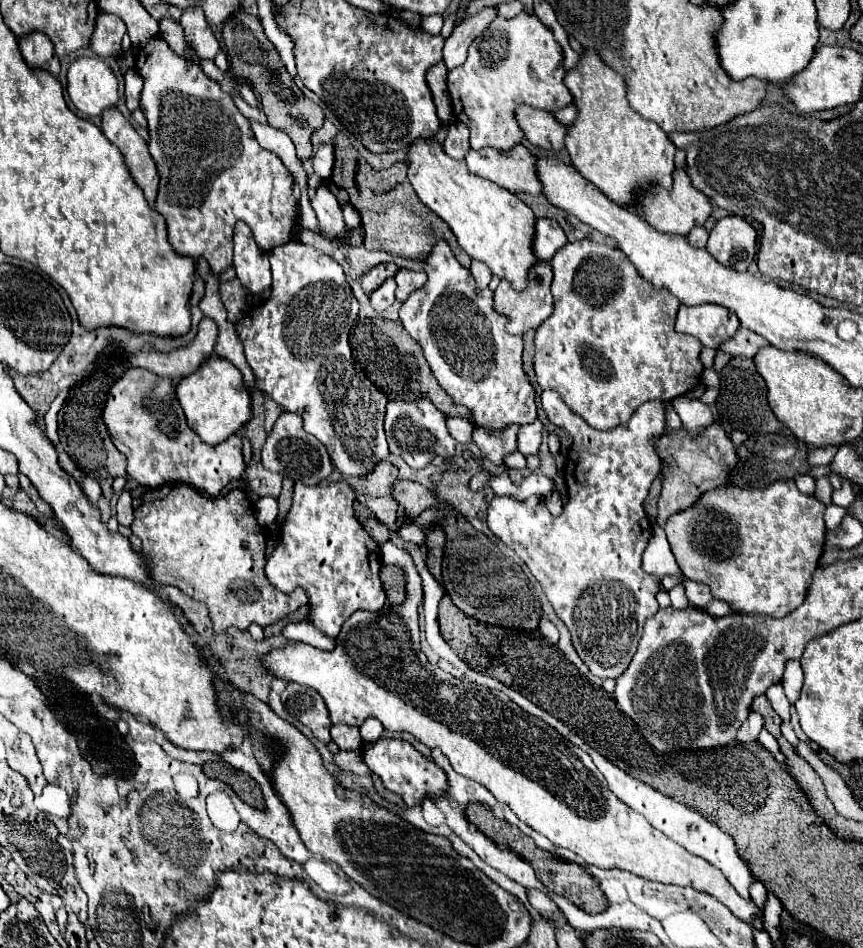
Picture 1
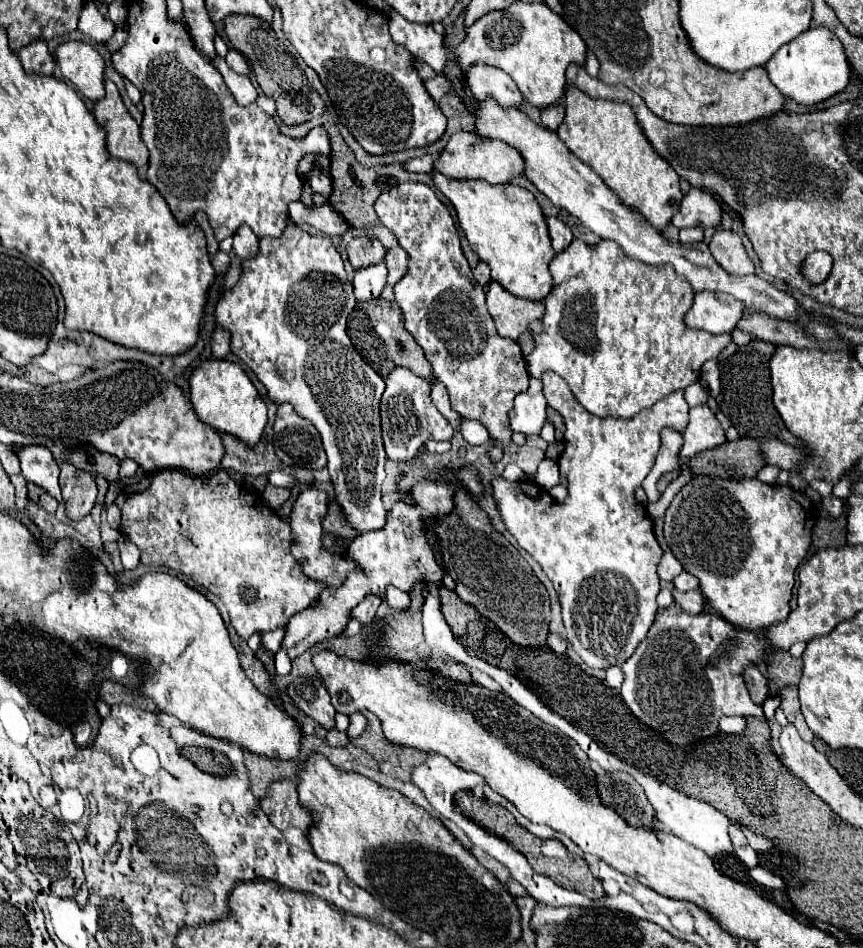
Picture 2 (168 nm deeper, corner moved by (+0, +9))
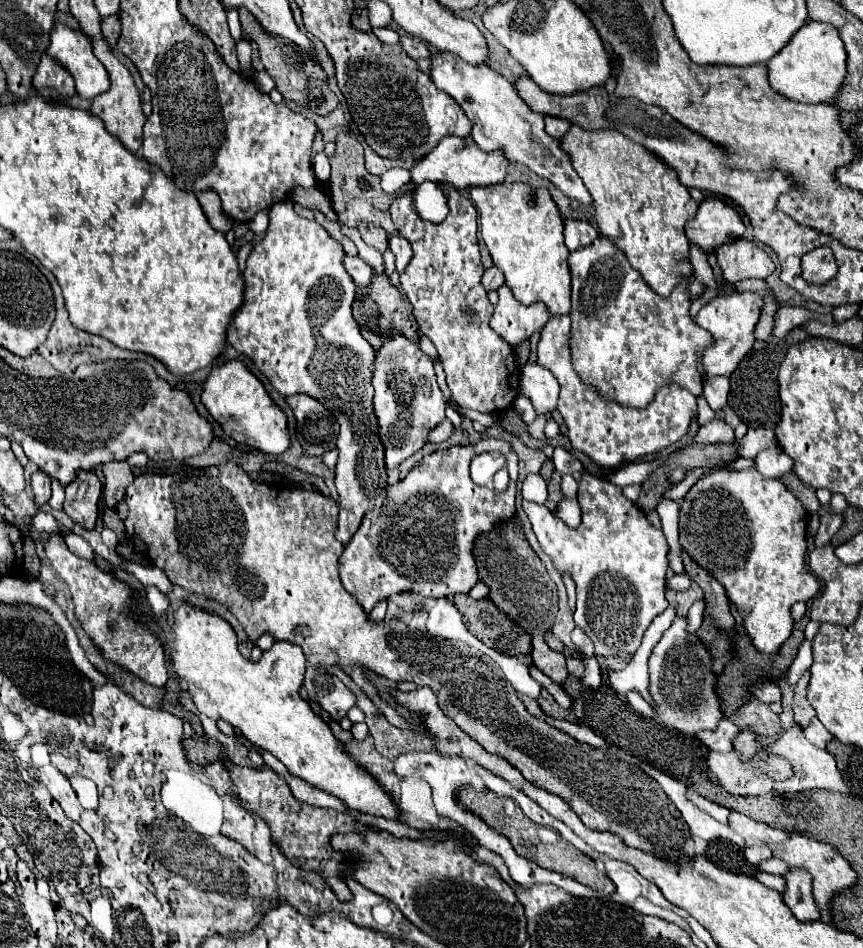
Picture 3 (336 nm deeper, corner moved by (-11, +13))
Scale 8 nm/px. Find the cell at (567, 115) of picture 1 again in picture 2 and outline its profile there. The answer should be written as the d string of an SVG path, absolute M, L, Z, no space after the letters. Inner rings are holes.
M555 104L555 106L549 106L549 108L541 110L541 122L547 130L555 132L559 128L561 120L563 120L563 106L561 104Z

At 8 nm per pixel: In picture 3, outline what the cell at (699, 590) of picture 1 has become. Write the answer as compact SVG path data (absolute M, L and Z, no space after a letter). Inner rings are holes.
M676 574L674 578L670 578L666 584L668 584L668 588L672 588L672 590L688 590L690 588L690 576L688 574Z

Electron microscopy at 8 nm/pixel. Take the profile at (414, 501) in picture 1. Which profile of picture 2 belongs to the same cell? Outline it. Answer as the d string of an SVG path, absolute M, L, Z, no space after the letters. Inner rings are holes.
M457 490L453 516L447 516L439 526L443 560L449 576L455 580L457 596L475 606L485 618L493 620L519 646L547 646L551 620L549 594L535 576L525 558L499 534L481 506L465 492Z

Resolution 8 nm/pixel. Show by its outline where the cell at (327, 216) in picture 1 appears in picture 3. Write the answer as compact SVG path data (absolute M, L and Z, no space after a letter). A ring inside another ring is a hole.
M320 152L320 154L316 154L314 156L314 172L316 172L316 178L320 180L320 182L328 182L328 176L330 176L330 158L324 154L324 152Z

